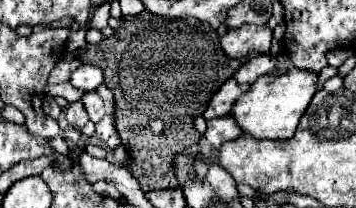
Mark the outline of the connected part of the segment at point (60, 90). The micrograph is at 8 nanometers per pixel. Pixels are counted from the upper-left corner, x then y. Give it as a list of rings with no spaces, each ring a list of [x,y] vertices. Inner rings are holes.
[[[47,83],[47,95],[61,95],[61,97],[65,97],[69,103],[73,103],[73,101],[79,101],[81,97],[83,97],[83,93],[81,91],[75,91],[75,87],[73,85],[69,85],[69,83],[59,83],[59,85],[51,85],[51,83]]]

